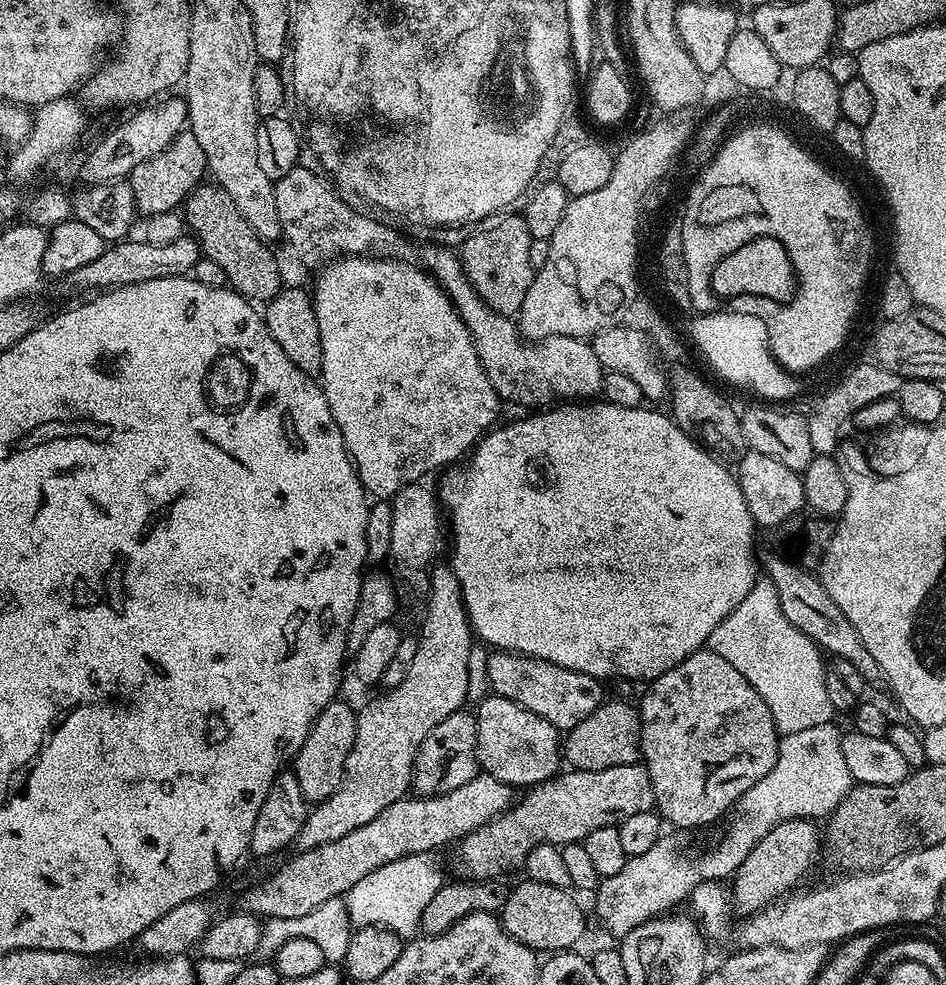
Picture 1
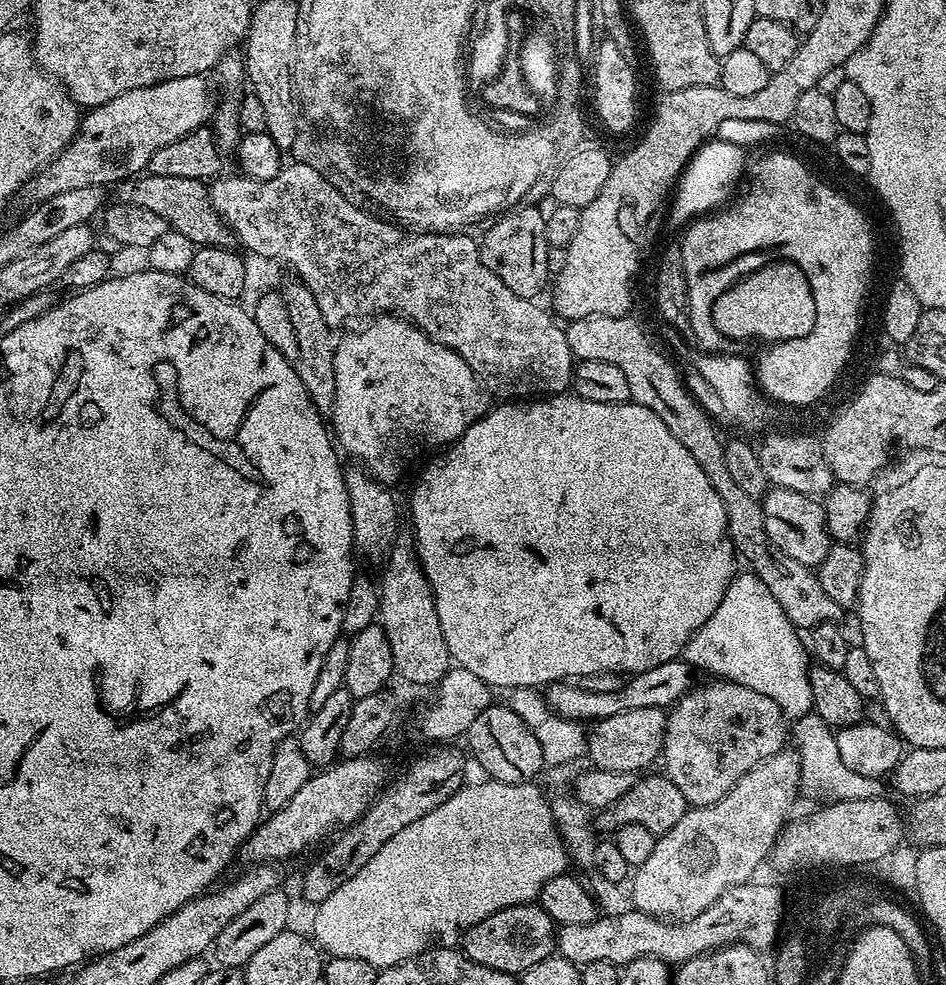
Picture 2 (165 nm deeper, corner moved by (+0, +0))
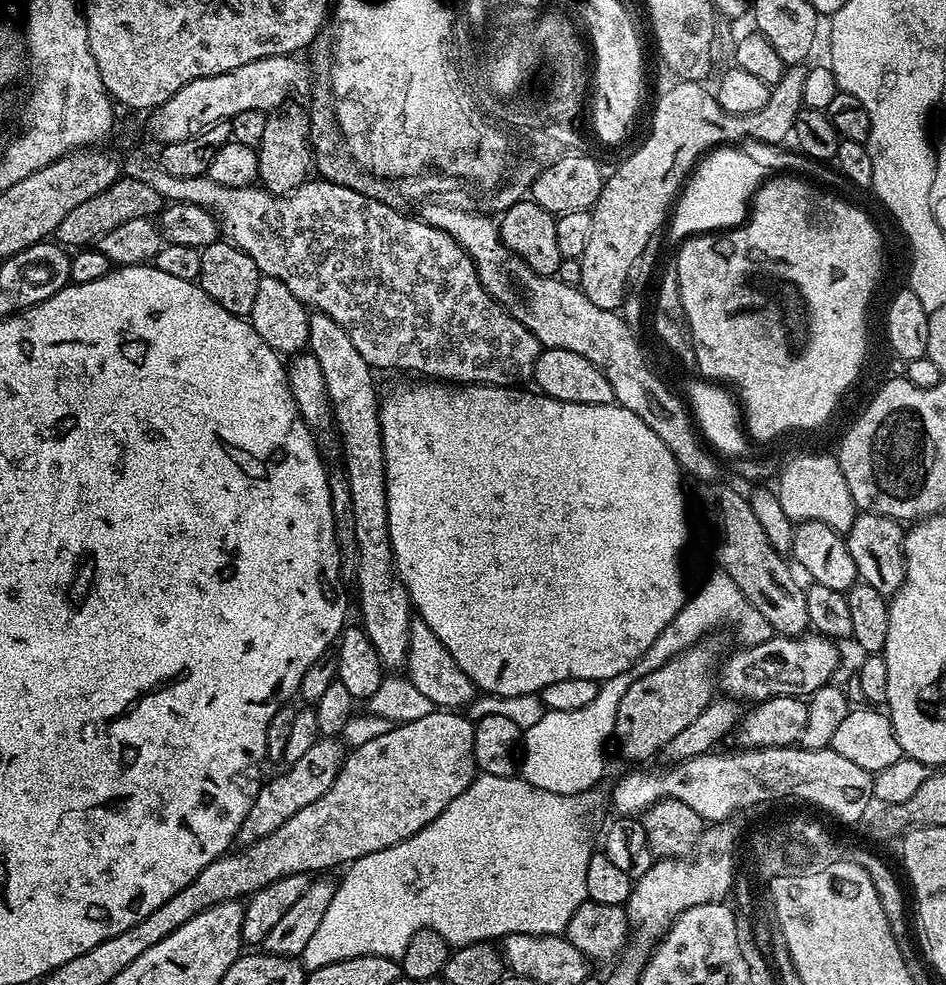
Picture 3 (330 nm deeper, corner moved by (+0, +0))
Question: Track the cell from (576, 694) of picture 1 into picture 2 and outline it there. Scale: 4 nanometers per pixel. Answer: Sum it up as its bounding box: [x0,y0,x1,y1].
[543,658,694,722]

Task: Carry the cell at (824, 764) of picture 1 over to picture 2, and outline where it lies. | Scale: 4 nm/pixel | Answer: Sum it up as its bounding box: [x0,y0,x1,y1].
[791,712,887,801]

